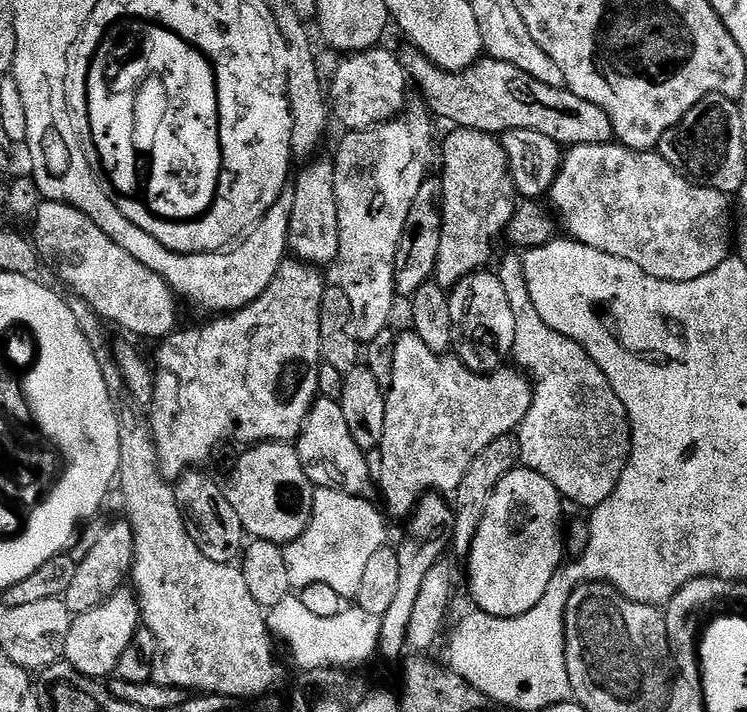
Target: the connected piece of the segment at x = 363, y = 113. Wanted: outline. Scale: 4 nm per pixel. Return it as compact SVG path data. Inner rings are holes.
M383 48L369 49L347 57L334 78L334 89L329 89L333 117L350 132L364 132L385 123L403 111L404 94L408 87L407 73L401 59Z

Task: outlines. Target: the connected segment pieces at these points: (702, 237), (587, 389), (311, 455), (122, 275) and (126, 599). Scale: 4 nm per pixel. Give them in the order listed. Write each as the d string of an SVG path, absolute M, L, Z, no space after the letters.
M618 142L573 145L567 149L554 182L548 196L554 200L571 239L626 261L659 283L685 284L713 275L730 252L727 195L684 177L658 152L640 152Z
M517 315L516 340L512 344L512 351L514 360L521 364L517 365L527 373L534 385L532 409L518 429L523 467L542 474L565 501L573 500L585 510L595 508L615 492L620 473L624 471L626 457L630 452L627 410L612 389L611 382L604 377L604 371L588 357L584 347L556 332L540 316Z
M317 399L312 406L312 412L308 421L304 424L304 430L298 437L298 451L300 460L304 463L304 469L308 471L308 477L316 488L329 487L328 464L336 467L335 483L345 492L353 494L363 493L368 484L368 460L365 449L360 448L350 434L346 426L346 418L342 414L339 403L335 399Z
M44 200L34 215L34 222L34 243L41 261L47 267L49 264L56 271L57 278L69 284L76 291L75 295L85 300L101 321L117 324L136 336L149 336L153 342L177 331L178 297L172 287L154 274L154 270L142 266L138 258L126 254L118 242L102 234L82 210L74 210L74 206L62 202Z
M121 590L104 601L99 608L79 613L72 621L72 629L64 643L63 659L85 678L108 678L115 673L122 654L141 631L140 602L131 591Z

